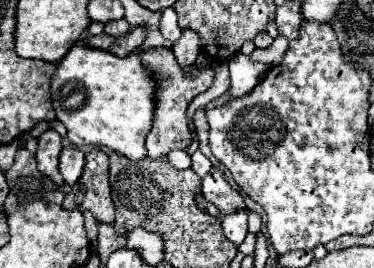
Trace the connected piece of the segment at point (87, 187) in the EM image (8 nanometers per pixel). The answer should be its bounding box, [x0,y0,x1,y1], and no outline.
[63,150,115,224]

